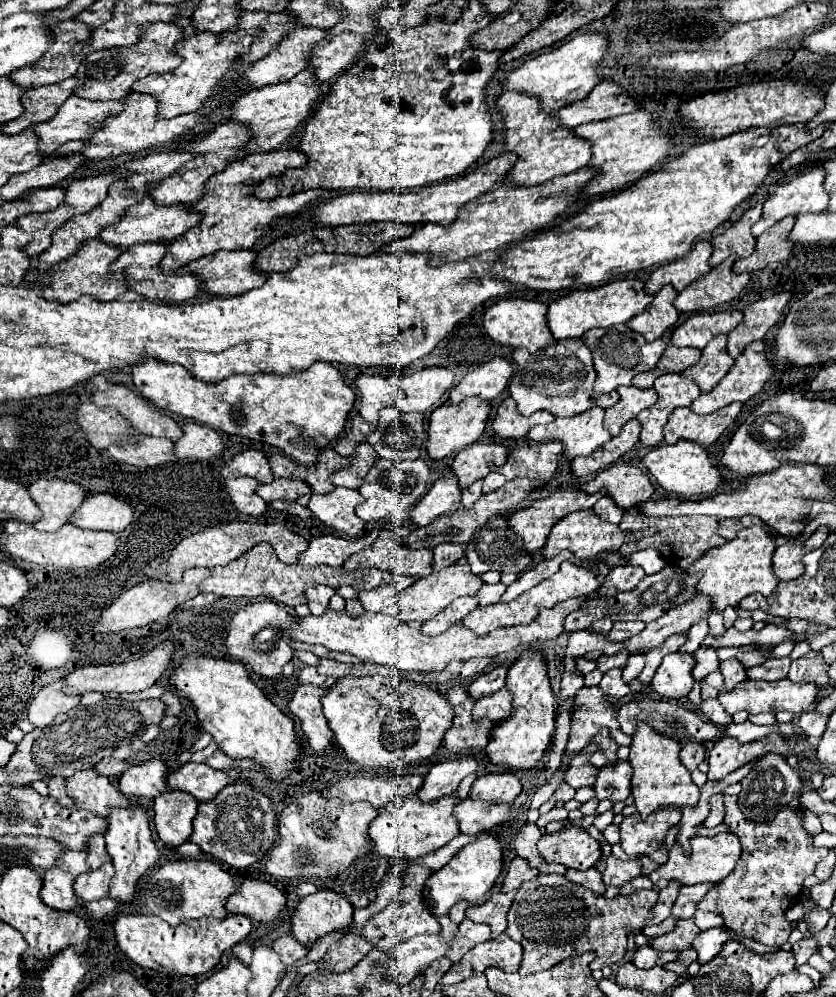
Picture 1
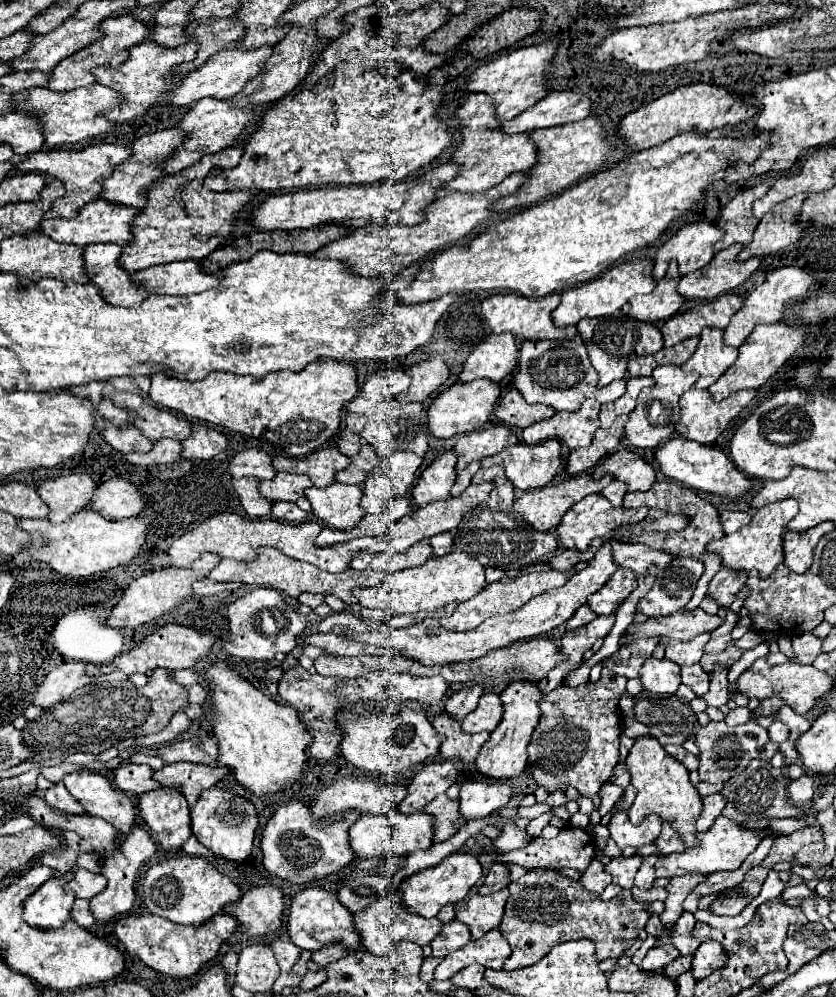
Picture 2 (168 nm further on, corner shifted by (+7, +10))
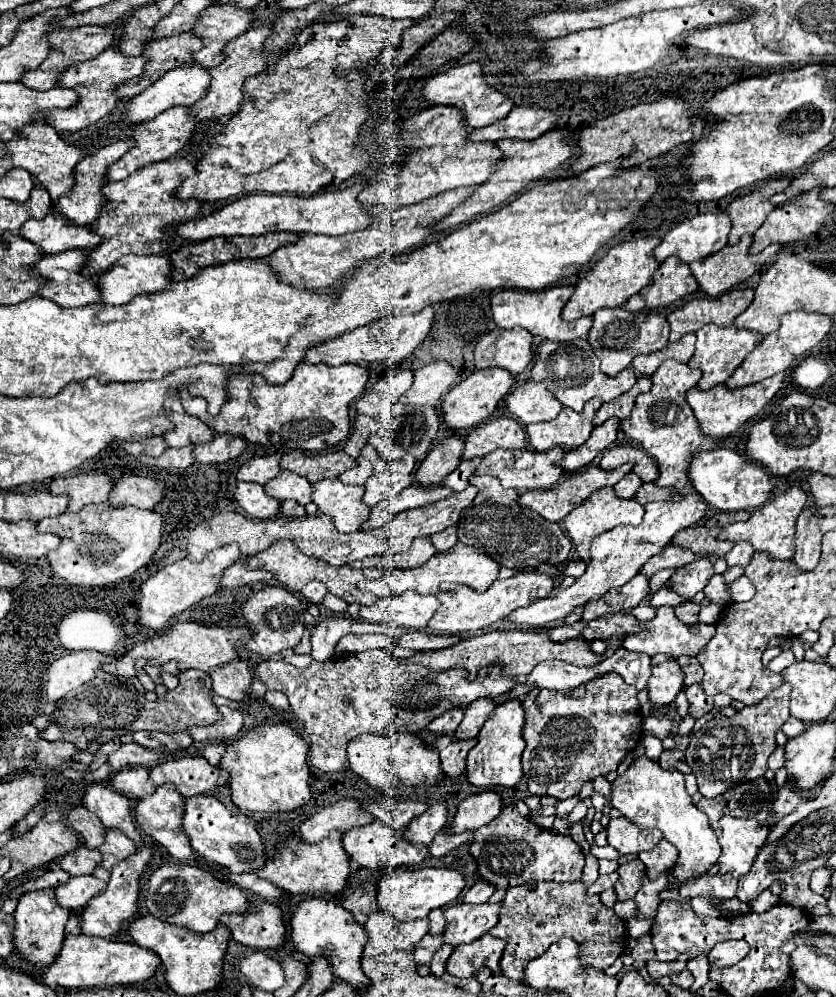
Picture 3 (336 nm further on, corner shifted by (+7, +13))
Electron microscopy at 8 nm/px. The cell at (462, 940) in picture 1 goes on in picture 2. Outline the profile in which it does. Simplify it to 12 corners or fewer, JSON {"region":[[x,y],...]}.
{"region":[[459,920],[443,926],[433,940],[433,956],[445,958],[471,938]]}

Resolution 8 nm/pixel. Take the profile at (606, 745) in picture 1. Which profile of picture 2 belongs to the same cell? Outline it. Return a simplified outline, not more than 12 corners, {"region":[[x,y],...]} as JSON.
{"region":[[625,678],[541,698],[529,744],[547,792],[597,792],[619,760]]}

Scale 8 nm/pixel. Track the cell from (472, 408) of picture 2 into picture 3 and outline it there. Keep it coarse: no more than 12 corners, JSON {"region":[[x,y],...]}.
{"region":[[477,369],[443,397],[451,429],[485,421],[515,375]]}

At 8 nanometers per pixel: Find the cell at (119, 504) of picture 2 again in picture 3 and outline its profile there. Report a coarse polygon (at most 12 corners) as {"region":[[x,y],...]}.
{"region":[[121,477],[109,503],[153,509],[165,495],[165,483]]}

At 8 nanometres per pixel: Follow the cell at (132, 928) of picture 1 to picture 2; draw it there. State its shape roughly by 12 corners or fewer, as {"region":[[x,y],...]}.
{"region":[[153,914],[115,934],[149,968],[187,978],[217,956],[237,918],[181,926]]}

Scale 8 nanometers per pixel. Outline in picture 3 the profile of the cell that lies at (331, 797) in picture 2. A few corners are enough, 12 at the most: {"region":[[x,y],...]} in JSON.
{"region":[[343,799],[319,809],[301,825],[313,845],[333,829],[347,833],[375,817],[357,801]]}

